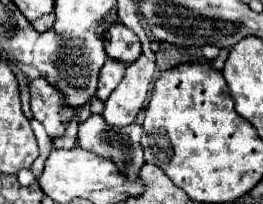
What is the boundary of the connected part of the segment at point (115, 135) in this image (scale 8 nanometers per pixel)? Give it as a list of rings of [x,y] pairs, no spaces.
[[[92,114],[86,122],[80,124],[78,128],[78,146],[92,152],[92,154],[98,154],[102,158],[108,158],[112,160],[114,166],[118,166],[120,174],[124,174],[126,178],[132,178],[136,180],[138,178],[138,172],[140,168],[146,164],[144,160],[144,150],[142,150],[142,144],[140,144],[140,138],[142,138],[142,126],[140,124],[132,124],[132,126],[124,126],[124,128],[118,128],[118,126],[108,126],[108,122],[104,122],[104,118],[100,114]]]

